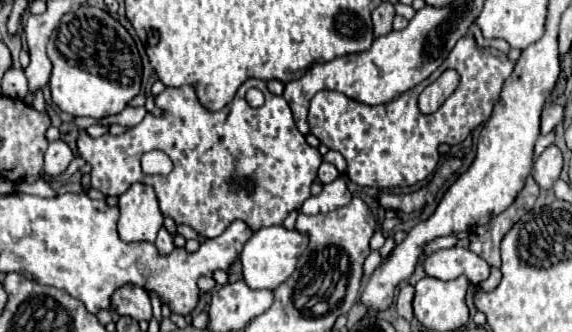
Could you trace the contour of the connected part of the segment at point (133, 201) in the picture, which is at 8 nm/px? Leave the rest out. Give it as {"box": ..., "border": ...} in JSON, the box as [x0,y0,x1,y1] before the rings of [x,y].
{"box":[119,184,163,242],"border":[[[133,184],[123,196],[119,196],[119,236],[125,242],[155,242],[163,216],[153,188],[145,184]]]}

